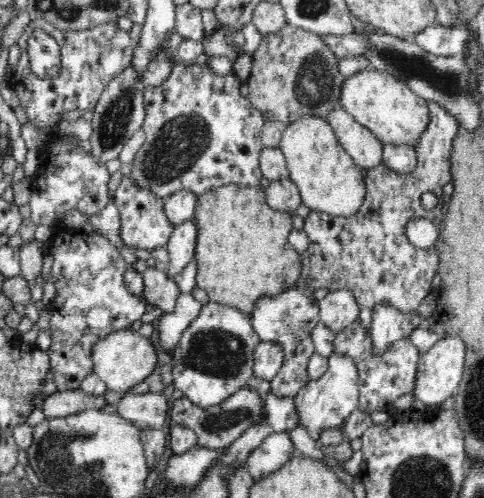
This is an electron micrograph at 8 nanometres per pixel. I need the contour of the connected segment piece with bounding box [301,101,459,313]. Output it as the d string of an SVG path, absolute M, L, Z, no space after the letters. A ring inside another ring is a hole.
M436 101L429 102L428 106L430 121L427 130L424 130L420 141L414 146L418 164L411 173L400 174L382 164L367 169L365 176L366 194L363 203L356 214L347 217L338 217L318 211L310 211L304 218L303 230L306 231L309 244L301 254L302 268L301 280L304 286L311 286L312 291L328 289L328 291L348 290L356 297L359 306L373 308L380 303L398 307L400 311L409 313L420 306L420 302L428 296L432 290L432 281L439 268L439 256L433 248L418 248L412 246L405 235L406 223L413 218L427 218L440 224L445 216L443 211L444 202L442 187L451 182L451 162L449 155L452 154L452 142L458 134L458 121L456 117L446 111L444 106ZM425 192L433 192L438 198L438 204L431 210L426 210L420 203L420 198Z

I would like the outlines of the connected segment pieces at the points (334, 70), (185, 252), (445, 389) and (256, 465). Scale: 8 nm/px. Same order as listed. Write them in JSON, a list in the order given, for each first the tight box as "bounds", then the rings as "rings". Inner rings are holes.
[{"bounds":[245,23,347,125],"rings":[[[287,23],[282,30],[266,34],[256,48],[252,73],[245,85],[249,89],[248,99],[263,114],[266,122],[280,121],[288,125],[302,115],[318,115],[326,119],[336,104],[339,104],[340,92],[347,80],[340,73],[338,62],[338,56],[329,48],[322,35]]]},{"bounds":[164,218,197,279],"rings":[[[193,218],[173,227],[167,242],[168,263],[164,265],[170,278],[175,279],[175,276],[184,270],[186,264],[195,258],[196,243],[197,228]]]},{"bounds":[416,335,466,405],"rings":[[[444,335],[433,344],[432,348],[421,355],[416,372],[416,398],[428,405],[444,402],[446,398],[455,396],[462,380],[466,364],[466,343],[458,335]]]},{"bounds":[247,432,296,480],"rings":[[[289,432],[270,434],[262,444],[254,449],[247,458],[247,469],[254,480],[264,478],[284,466],[296,454]]]}]

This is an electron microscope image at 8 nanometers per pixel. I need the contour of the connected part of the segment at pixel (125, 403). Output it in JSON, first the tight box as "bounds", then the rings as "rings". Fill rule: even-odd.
{"bounds":[115,391,168,429],"rings":[[[168,391],[141,394],[125,393],[124,397],[115,406],[115,412],[122,418],[131,420],[139,429],[162,429],[166,418],[168,418],[168,397]]]}

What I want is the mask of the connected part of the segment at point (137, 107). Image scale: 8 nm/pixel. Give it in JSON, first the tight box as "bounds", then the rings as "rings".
{"bounds":[91,64,145,164],"rings":[[[130,64],[124,73],[110,82],[98,102],[94,105],[93,118],[91,119],[92,144],[91,156],[99,163],[104,164],[108,160],[118,158],[124,145],[130,140],[136,130],[140,130],[145,117],[143,78],[134,71]]]}

